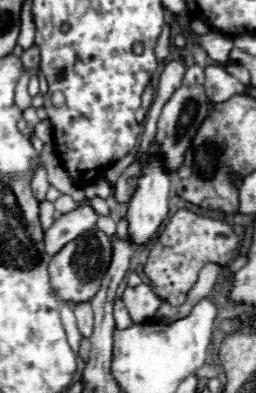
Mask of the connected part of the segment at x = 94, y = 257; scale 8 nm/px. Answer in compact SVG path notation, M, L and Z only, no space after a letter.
M93 228L91 232L85 232L83 236L75 238L61 252L57 252L49 262L53 292L67 304L89 302L101 288L101 278L111 264L111 256L113 256L111 238L105 236L99 228Z

